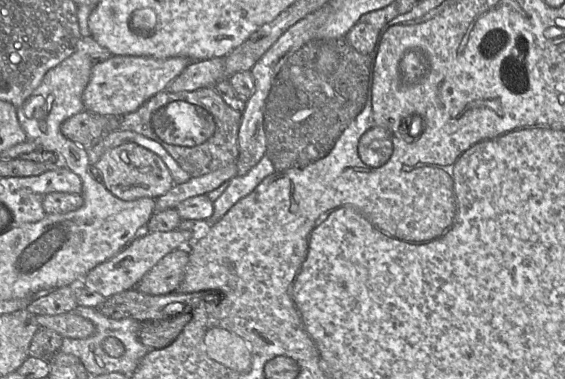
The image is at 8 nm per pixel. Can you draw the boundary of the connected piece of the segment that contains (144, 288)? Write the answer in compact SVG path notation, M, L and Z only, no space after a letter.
M179 248L163 257L136 285L136 289L149 295L175 292L189 262L189 249Z

